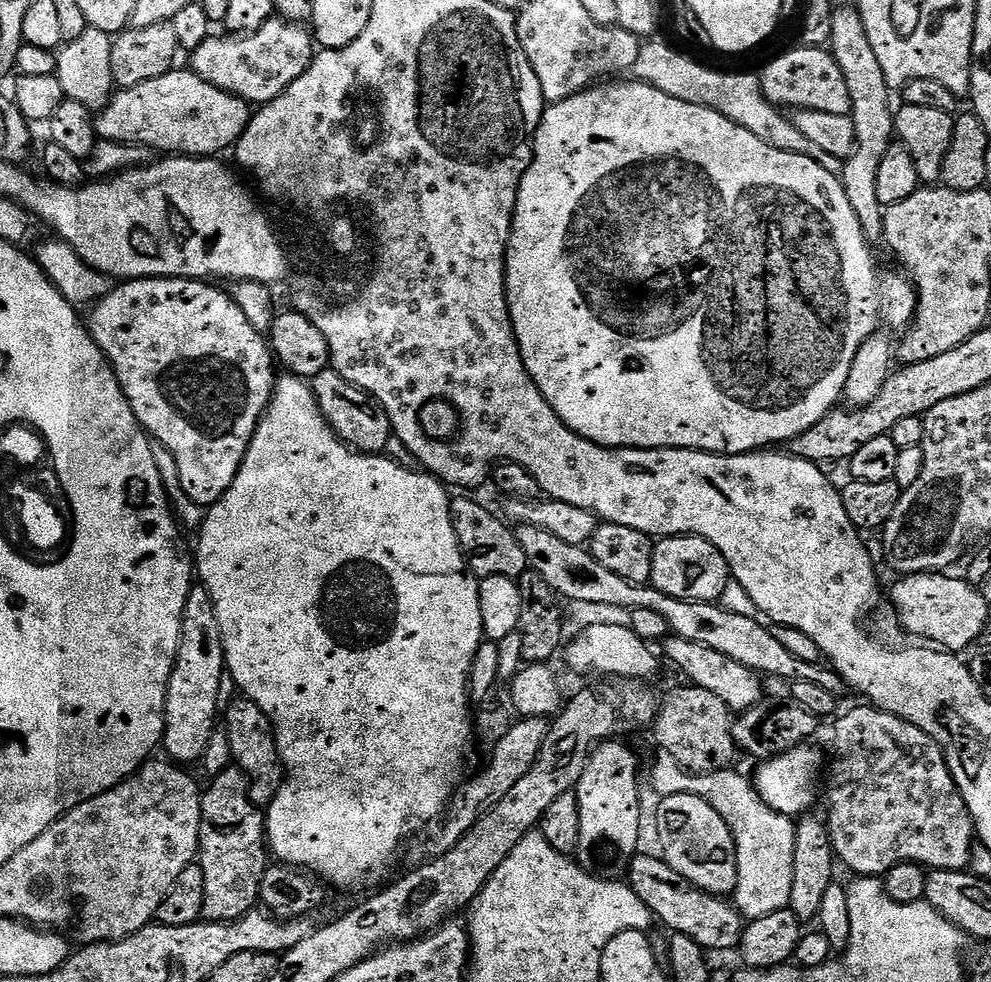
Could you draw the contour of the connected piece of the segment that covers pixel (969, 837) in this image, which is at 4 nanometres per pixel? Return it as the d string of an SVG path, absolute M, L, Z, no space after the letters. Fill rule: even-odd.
M875 706L863 707L850 709L844 717L841 715L835 721L835 723L837 722L836 729L832 732L832 756L836 759L836 788L832 788L828 792L828 816L826 815L826 823L828 826L828 837L832 843L832 851L835 852L837 861L843 867L845 864L850 871L856 872L852 874L855 874L857 877L875 876L880 878L883 877L884 873L899 864L919 864L928 870L945 868L951 872L967 869L968 860L972 857L974 825L970 810L960 793L960 787L957 786L956 780L952 777L952 771L948 765L948 759L944 756L944 751L918 726L898 718L893 712L884 712Z

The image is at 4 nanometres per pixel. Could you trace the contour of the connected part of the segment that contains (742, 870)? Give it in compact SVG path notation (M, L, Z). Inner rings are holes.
M664 752L655 753L656 761L652 764L652 784L660 791L661 797L673 796L674 794L690 794L700 796L718 810L718 814L726 822L726 826L732 831L736 840L736 891L734 903L740 909L741 916L755 918L774 914L778 910L788 907L788 891L792 885L794 874L794 838L796 837L796 826L791 816L784 816L771 809L759 796L755 783L748 780L740 772L732 772L731 767L720 769L719 772L689 772L680 767L674 758L670 758Z

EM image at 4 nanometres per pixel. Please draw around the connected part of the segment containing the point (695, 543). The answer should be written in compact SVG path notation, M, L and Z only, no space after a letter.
M670 536L654 547L651 587L679 600L719 601L730 579L726 558L701 536Z

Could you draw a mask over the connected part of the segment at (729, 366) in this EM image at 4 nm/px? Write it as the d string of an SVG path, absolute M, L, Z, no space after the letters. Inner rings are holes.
M624 78L624 79L621 79L621 80L620 80L620 81L619 81L619 82L601 82L601 83L599 83L599 84L597 84L597 85L595 85L595 86L593 86L593 87L591 87L591 88L588 88L588 89L587 89L587 90L586 90L586 91L585 91L585 92L579 92L579 93L578 93L578 94L574 94L574 95L573 95L573 96L571 96L571 97L570 97L570 98L566 98L566 99L565 99L565 100L563 100L563 101L562 101L562 102L558 102L558 103L557 103L557 104L548 104L548 105L547 105L547 107L545 107L545 110L544 110L544 116L543 116L543 118L542 118L542 119L540 119L540 125L539 125L539 126L537 126L537 128L536 128L536 135L535 135L535 137L534 137L534 139L533 139L533 140L532 140L532 159L531 159L531 160L529 160L529 162L528 162L528 168L527 168L527 169L526 169L526 170L525 170L525 171L524 171L524 177L523 177L523 178L522 178L522 182L521 182L521 183L520 183L520 189L519 189L519 190L518 190L518 198L517 198L517 199L516 199L516 209L515 209L515 210L514 210L514 214L513 214L513 215L512 215L512 233L511 233L511 234L510 234L510 238L509 238L509 239L508 239L508 253L507 253L507 254L506 254L506 298L507 298L507 299L508 299L508 313L509 313L509 314L510 314L510 318L511 318L511 319L512 319L512 325L513 325L513 326L514 326L514 334L515 334L515 335L516 335L516 341L517 341L517 342L518 342L518 346L519 346L519 347L520 347L520 353L521 353L521 354L522 354L522 362L523 362L523 363L524 363L524 365L525 365L525 366L526 366L526 370L527 370L527 371L528 371L528 373L529 373L529 374L530 374L530 378L531 378L531 379L532 379L532 381L533 381L533 382L534 382L534 386L538 386L538 390L542 390L542 398L546 398L546 402L550 402L550 406L551 406L551 407L552 407L552 409L553 409L553 410L554 410L554 414L558 414L558 418L562 418L562 422L563 422L563 423L564 423L564 425L566 425L566 427L568 427L568 428L569 428L569 429L570 429L570 430L574 430L574 434L578 434L578 435L579 435L579 436L581 436L581 437L582 437L582 438L586 438L586 439L587 439L587 440L589 440L589 441L590 441L590 442L594 442L594 443L595 443L595 444L601 444L601 445L602 445L602 447L604 447L604 448L695 448L695 449L696 449L696 451L698 451L698 452L719 452L719 453L721 453L721 454L723 454L723 455L725 455L725 456L743 456L743 455L744 455L744 453L746 453L746 452L754 452L754 451L757 451L757 450L764 450L764 449L767 449L767 448L768 448L768 447L769 447L769 446L780 446L780 445L783 445L783 444L780 444L780 443L782 443L782 442L783 442L783 440L785 440L785 442L791 442L791 441L793 441L793 440L795 440L795 439L796 439L796 437L797 437L797 436L801 436L801 435L802 435L802 433L803 433L803 432L805 432L805 431L806 431L806 430L810 430L810 426L814 426L814 422L818 422L818 421L819 421L819 420L821 420L821 418L822 418L822 417L823 417L823 416L825 416L825 414L827 414L827 412L831 412L831 411L832 411L832 409L833 409L833 408L835 408L835 407L837 407L837 405L839 405L839 404L840 404L840 403L841 403L841 400L842 400L842 397L843 397L843 395L844 395L844 387L845 387L845 386L846 386L846 378L850 378L850 365L851 365L851 364L852 364L852 363L854 363L854 354L858 354L858 346L862 346L862 342L866 342L866 338L870 338L870 334L871 334L871 333L872 333L872 332L874 332L874 331L877 331L877 328L878 328L878 325L879 325L879 324L876 324L876 323L878 323L878 322L879 322L879 320L880 320L880 280L879 280L879 278L878 278L878 277L876 277L876 264L875 264L875 262L874 262L874 261L872 261L872 252L871 252L871 251L872 251L872 252L873 252L873 249L872 249L872 248L871 248L871 247L870 247L870 245L869 245L869 243L868 243L868 239L867 239L867 238L865 238L865 237L864 237L864 235L863 235L863 234L862 234L862 226L861 226L861 225L860 225L860 223L859 223L859 222L858 222L858 214L854 214L854 210L853 210L853 209L852 209L852 208L851 208L851 207L850 207L850 202L849 202L849 201L848 201L848 200L847 200L847 198L846 198L846 190L845 190L845 189L844 189L844 185L843 185L843 183L842 183L842 180L841 180L841 177L840 177L840 176L835 176L835 175L834 175L834 174L830 174L830 170L822 170L822 166L818 166L818 162L814 162L814 161L813 161L813 160L811 160L811 159L810 159L810 158L802 158L802 154L790 154L790 153L789 153L789 152L787 152L787 151L786 151L786 150L774 150L774 146L766 146L766 145L765 145L765 144L764 144L764 143L762 143L762 142L761 142L761 140L759 140L759 139L758 139L758 138L754 138L754 134L750 134L750 130L746 130L746 129L745 129L745 128L743 128L743 127L742 127L742 126L738 126L738 125L737 125L737 124L735 124L735 123L734 123L734 122L730 122L730 118L726 118L726 117L725 117L725 116L724 116L724 115L723 115L723 114L721 114L721 113L720 113L720 112L715 112L715 110L713 110L713 108L707 108L707 107L706 107L706 106L702 106L702 105L701 105L701 104L691 104L691 103L690 103L690 102L682 102L682 101L681 101L681 100L679 100L679 99L678 99L678 98L670 98L670 97L669 97L669 96L667 96L667 95L666 95L666 94L662 94L662 90L654 90L654 86L650 86L650 85L649 85L649 84L644 84L644 83L642 83L642 82L641 82L641 81L640 81L640 80L638 80L638 79L635 79L635 78Z

